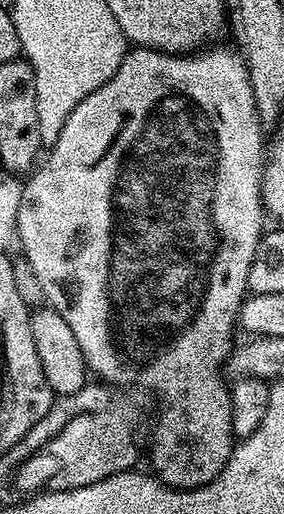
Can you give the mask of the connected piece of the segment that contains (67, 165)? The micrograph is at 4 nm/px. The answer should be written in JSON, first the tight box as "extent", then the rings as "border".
{"extent":[17,47,265,489],"border":[[[207,47],[202,51],[196,51],[190,55],[158,53],[156,49],[132,48],[125,55],[125,59],[121,59],[121,67],[117,67],[117,75],[113,75],[113,79],[109,79],[109,83],[97,87],[97,91],[85,95],[85,99],[81,99],[81,103],[77,103],[77,107],[73,107],[69,119],[65,119],[65,127],[61,127],[61,135],[57,135],[57,143],[50,146],[48,153],[51,154],[49,154],[47,158],[44,156],[42,160],[38,162],[34,172],[23,181],[21,207],[17,211],[17,241],[18,244],[23,244],[22,256],[33,267],[37,279],[41,282],[41,291],[45,291],[45,295],[47,296],[46,304],[50,306],[50,308],[56,309],[61,315],[61,319],[65,319],[65,323],[69,323],[69,331],[73,331],[73,336],[77,338],[77,347],[81,349],[81,355],[87,364],[88,370],[90,370],[94,376],[96,373],[96,375],[99,376],[96,378],[98,378],[100,382],[106,383],[108,386],[120,387],[119,385],[140,385],[143,389],[152,389],[152,391],[163,400],[163,410],[159,413],[159,422],[157,422],[156,425],[153,425],[153,432],[149,437],[149,457],[151,453],[151,465],[156,469],[152,470],[157,474],[159,480],[162,481],[164,485],[170,485],[172,489],[196,489],[202,485],[208,485],[213,479],[217,479],[217,475],[225,467],[225,463],[229,459],[229,455],[237,440],[236,435],[233,432],[233,423],[231,422],[231,391],[228,382],[226,380],[223,382],[223,377],[225,378],[223,368],[226,366],[227,358],[231,356],[233,348],[231,336],[233,336],[234,333],[237,333],[239,308],[242,307],[244,300],[249,293],[247,288],[249,263],[253,263],[253,255],[257,251],[257,243],[263,238],[265,232],[265,226],[263,226],[265,210],[263,208],[263,195],[261,192],[263,167],[265,164],[265,141],[263,145],[263,133],[265,133],[265,129],[264,126],[259,123],[257,107],[255,106],[255,100],[253,99],[253,87],[249,83],[247,62],[243,60],[242,56],[240,56],[236,50],[234,53],[231,49],[215,48],[219,47]]]}

